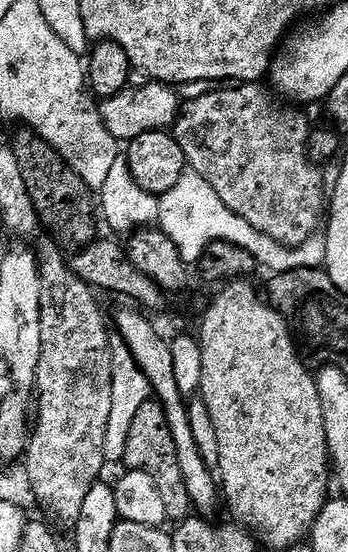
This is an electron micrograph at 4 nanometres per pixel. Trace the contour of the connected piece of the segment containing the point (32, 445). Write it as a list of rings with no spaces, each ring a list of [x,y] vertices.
[[[45,237],[35,251],[41,268],[41,352],[35,391],[41,396],[35,399],[35,426],[29,437],[29,446],[25,448],[23,464],[31,477],[39,507],[54,515],[59,522],[75,525],[83,511],[83,500],[87,493],[91,493],[93,484],[102,478],[101,470],[107,467],[103,437],[107,437],[107,421],[111,417],[111,327],[101,316],[94,288],[88,287],[75,274],[64,259],[62,248],[52,238]]]

